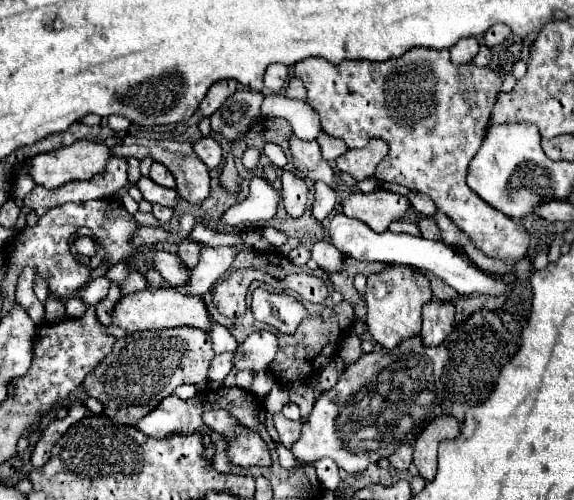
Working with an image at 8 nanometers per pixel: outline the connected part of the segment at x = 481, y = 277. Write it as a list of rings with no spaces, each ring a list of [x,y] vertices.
[[[338,212],[328,226],[330,242],[342,252],[358,260],[368,260],[368,262],[386,262],[386,264],[406,264],[406,266],[416,266],[418,270],[432,272],[434,276],[442,278],[446,284],[450,284],[456,292],[462,296],[468,294],[486,294],[486,296],[504,296],[510,292],[510,286],[502,278],[494,278],[480,270],[468,254],[444,244],[442,240],[426,240],[422,236],[410,236],[410,234],[394,234],[394,232],[374,232],[368,228],[364,222],[348,218],[346,214]]]

